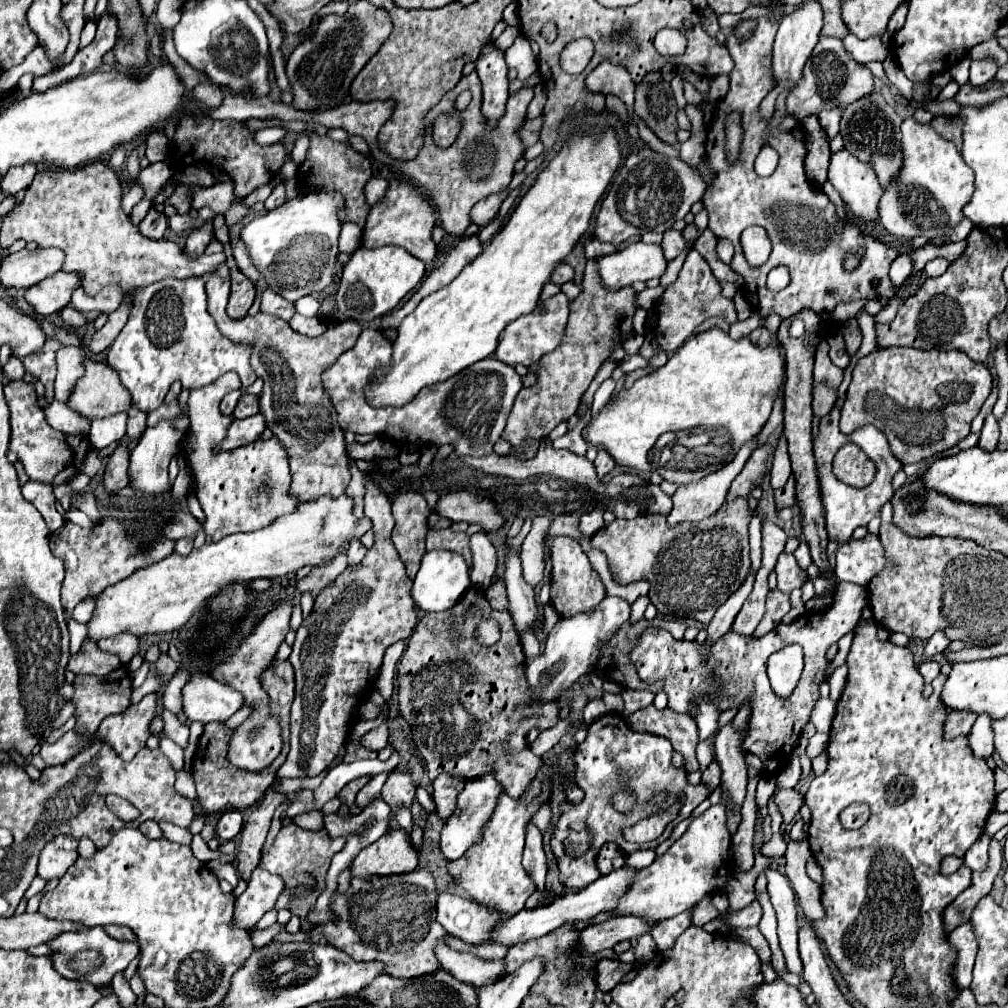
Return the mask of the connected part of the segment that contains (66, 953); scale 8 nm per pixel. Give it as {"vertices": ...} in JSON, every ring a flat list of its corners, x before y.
{"vertices":[[92,927,92,929,80,929,74,933,62,933,46,943,52,951,50,961,54,963,54,969,66,977,66,979,82,979,92,985,108,985,114,977,114,973,124,971,128,963,138,955,140,947,136,941,116,941,106,935,102,927]]}

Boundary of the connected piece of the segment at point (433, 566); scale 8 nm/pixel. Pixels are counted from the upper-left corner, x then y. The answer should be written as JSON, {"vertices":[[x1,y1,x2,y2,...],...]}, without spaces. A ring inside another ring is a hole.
{"vertices":[[428,551,416,573,412,595,418,607,426,613,448,611,450,607,454,607,454,603,458,603,458,599,468,591,468,587,470,587,470,575,462,555,456,555,450,551]]}

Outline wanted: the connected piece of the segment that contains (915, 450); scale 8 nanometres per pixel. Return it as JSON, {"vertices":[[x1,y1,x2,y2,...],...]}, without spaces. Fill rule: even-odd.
{"vertices":[[888,347,862,357,854,371,840,417,842,433,862,425,878,427,902,463,918,463,956,445,970,433,970,423,992,391,992,375,964,351,922,351]]}

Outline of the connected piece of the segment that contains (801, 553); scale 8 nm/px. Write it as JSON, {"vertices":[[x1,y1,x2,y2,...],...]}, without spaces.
{"vertices":[[802,541,802,543,800,543,800,547,796,549,794,557,796,557,796,561,798,561,798,565,800,565,802,569,808,569,808,565,812,563,812,557,810,557,810,549,806,547,806,543,804,543,804,541]]}

